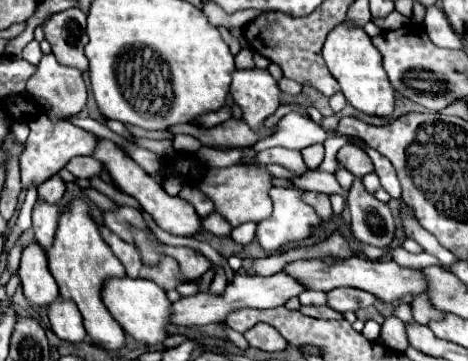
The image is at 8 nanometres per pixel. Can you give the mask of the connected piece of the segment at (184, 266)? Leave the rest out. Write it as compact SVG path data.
M167 245L167 247L161 247L161 251L165 251L165 255L171 255L179 261L183 277L189 279L189 281L199 279L211 265L201 253L193 251L191 247L171 247L171 245Z

